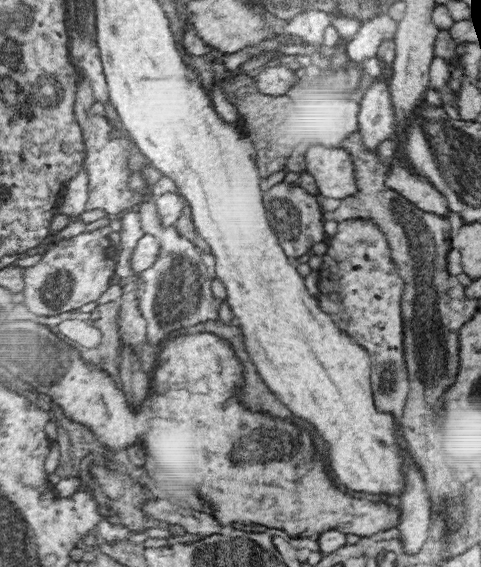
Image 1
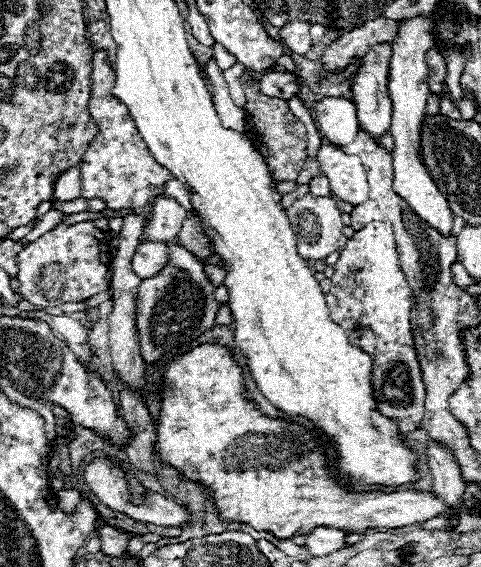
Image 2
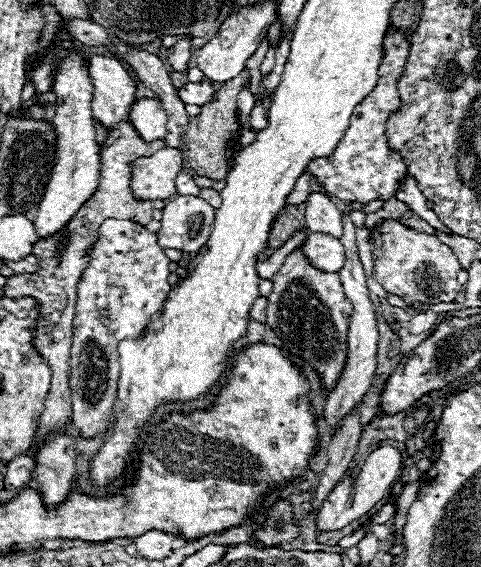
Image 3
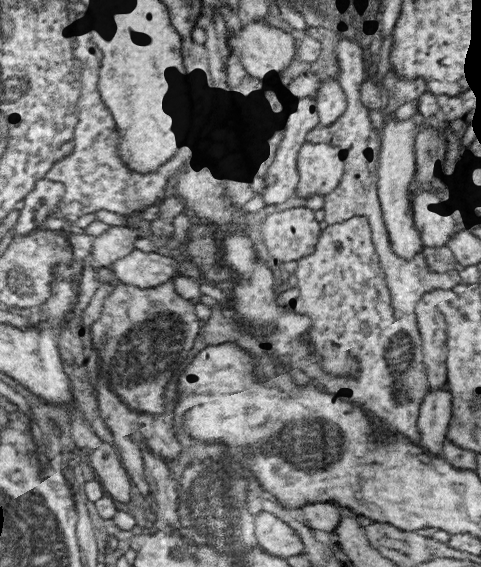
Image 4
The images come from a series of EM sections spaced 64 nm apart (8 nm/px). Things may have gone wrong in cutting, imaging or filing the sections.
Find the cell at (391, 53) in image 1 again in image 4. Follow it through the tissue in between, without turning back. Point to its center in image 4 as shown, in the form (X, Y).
(371, 95)

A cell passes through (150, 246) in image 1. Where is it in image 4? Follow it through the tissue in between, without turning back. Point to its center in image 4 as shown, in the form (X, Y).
(147, 270)

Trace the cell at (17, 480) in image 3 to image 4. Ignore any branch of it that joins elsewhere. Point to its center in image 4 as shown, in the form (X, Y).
(463, 460)

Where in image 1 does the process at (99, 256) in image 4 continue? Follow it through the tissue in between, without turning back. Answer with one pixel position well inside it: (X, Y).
(169, 206)

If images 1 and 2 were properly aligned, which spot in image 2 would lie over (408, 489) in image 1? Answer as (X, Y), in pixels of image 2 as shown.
(438, 483)

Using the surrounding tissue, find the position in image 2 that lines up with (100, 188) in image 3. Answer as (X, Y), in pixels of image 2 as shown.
(392, 188)

